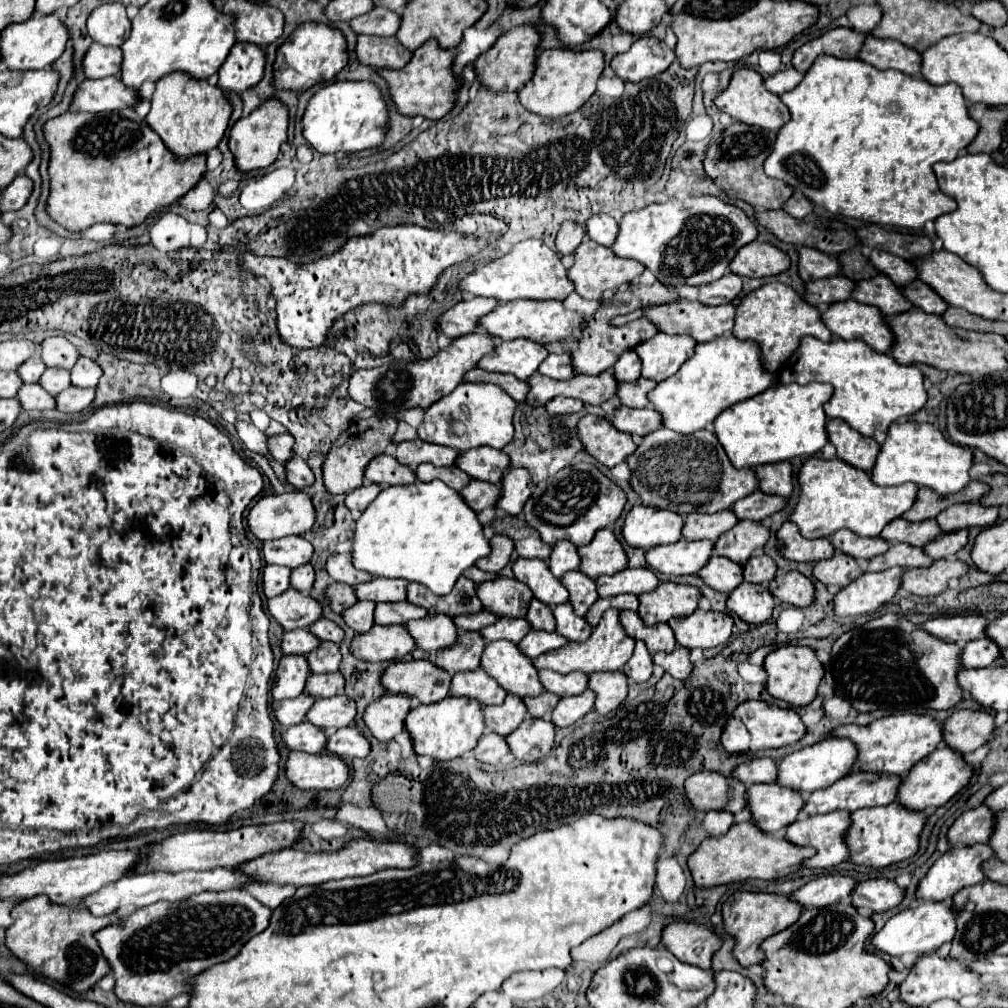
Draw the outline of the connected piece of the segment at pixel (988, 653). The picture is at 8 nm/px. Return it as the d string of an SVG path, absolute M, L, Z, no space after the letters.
M981 637L977 641L969 641L963 649L963 667L989 667L997 663L1001 657L1001 647L989 639Z

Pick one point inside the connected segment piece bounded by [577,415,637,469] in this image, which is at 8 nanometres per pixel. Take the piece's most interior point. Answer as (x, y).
(599, 439)

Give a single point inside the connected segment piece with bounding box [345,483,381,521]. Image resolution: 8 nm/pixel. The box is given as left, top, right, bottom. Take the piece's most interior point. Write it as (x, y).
(356, 500)

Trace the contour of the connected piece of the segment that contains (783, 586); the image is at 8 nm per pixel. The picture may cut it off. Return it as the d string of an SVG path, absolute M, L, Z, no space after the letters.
M789 571L787 575L777 575L769 585L769 593L793 607L809 607L813 603L813 583L799 571Z

